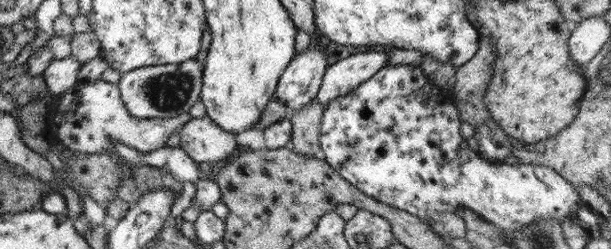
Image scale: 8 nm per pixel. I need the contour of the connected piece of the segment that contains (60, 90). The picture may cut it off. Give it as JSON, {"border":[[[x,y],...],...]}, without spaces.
{"border":[[[72,57],[62,59],[52,59],[42,74],[49,94],[52,96],[64,94],[65,91],[72,90],[78,83],[76,78],[82,63]]]}

